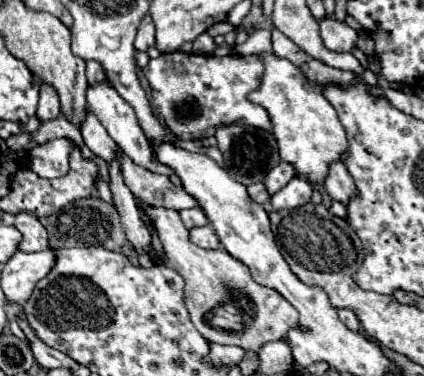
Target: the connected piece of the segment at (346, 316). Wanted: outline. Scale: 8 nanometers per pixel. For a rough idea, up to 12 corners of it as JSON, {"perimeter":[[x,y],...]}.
{"perimeter":[[345,308],[339,310],[341,322],[349,330],[359,330],[359,318]]}

